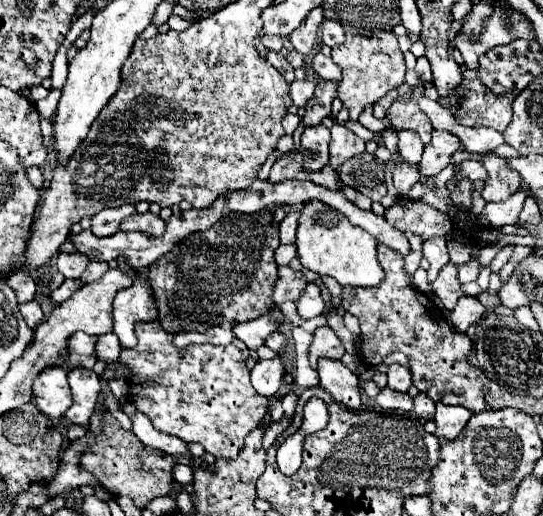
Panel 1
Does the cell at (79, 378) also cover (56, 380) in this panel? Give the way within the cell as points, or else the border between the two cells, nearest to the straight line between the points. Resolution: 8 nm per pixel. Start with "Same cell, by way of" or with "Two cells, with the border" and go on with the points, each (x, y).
Two cells, with the border (65, 416), (66, 411), (73, 405), (73, 397), (71, 394), (71, 389), (67, 378), (67, 372)

